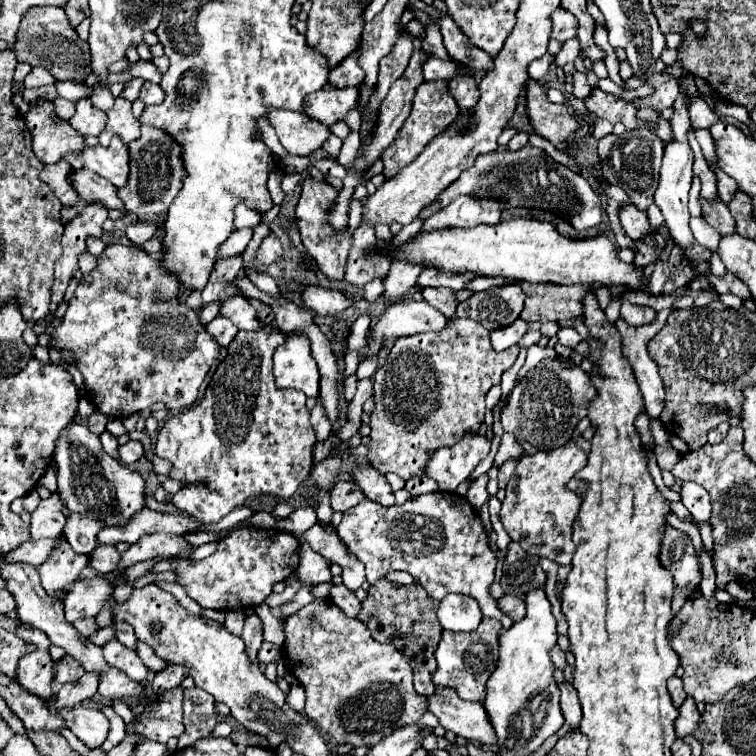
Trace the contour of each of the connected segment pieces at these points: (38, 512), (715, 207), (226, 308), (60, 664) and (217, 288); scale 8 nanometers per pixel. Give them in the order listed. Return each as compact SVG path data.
M52 494L48 500L42 500L40 506L32 512L30 520L30 538L40 540L40 538L56 538L62 534L64 528L64 514L62 514L64 502L60 500L58 494Z
M702 200L702 212L704 212L706 222L720 236L728 236L728 234L734 234L736 232L736 220L734 220L734 216L730 214L730 210L728 210L728 206L724 202L710 204L710 202Z
M234 296L234 298L224 300L222 306L220 306L220 314L224 314L226 318L230 318L238 326L238 330L258 332L258 330L266 328L266 324L258 320L256 310L242 296Z
M64 656L60 660L56 660L56 682L64 684L64 682L76 682L84 676L84 668L78 660L72 660L72 656Z
M234 254L234 256L218 256L210 274L210 282L202 292L202 300L204 304L218 300L220 294L224 292L224 288L234 280L234 276L238 274L238 270L242 268L242 254Z

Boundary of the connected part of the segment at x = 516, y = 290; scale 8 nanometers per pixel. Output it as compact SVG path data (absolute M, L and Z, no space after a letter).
M520 284L496 286L484 292L474 292L466 302L456 308L458 318L470 318L480 322L488 330L496 330L512 324L524 306L524 292Z

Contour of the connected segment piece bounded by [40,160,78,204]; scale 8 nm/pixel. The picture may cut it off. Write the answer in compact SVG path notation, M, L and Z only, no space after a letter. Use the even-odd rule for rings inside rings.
M62 160L60 164L44 166L44 172L40 176L44 182L52 184L52 190L56 192L56 196L60 196L62 204L68 204L68 202L76 202L78 200L76 190L68 184L68 170L70 170L70 164Z

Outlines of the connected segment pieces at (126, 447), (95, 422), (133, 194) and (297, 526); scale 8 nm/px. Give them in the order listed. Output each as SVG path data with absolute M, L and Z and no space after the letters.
M128 440L126 444L122 444L118 448L118 452L120 452L120 460L124 464L134 464L134 462L138 462L144 456L144 446L138 440Z
M94 410L94 414L86 420L88 428L90 428L90 430L94 430L96 434L102 434L102 432L104 432L106 422L108 422L108 416L104 416L100 410Z
M142 126L142 136L136 142L130 142L128 148L132 152L132 168L128 184L118 190L122 204L140 221L146 220L146 216L166 214L170 202L180 192L180 180L184 180L184 168L180 168L180 146L172 144L164 132Z
M302 504L298 510L294 510L286 520L278 520L280 530L288 532L304 532L316 524L316 512L312 504Z

